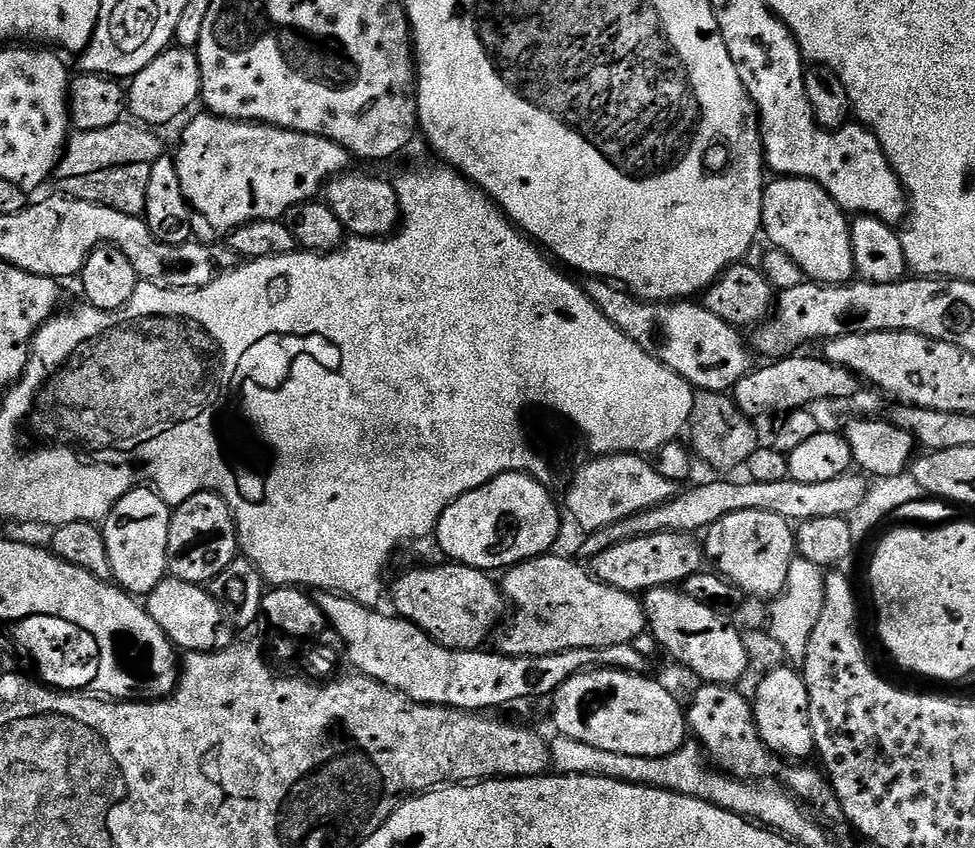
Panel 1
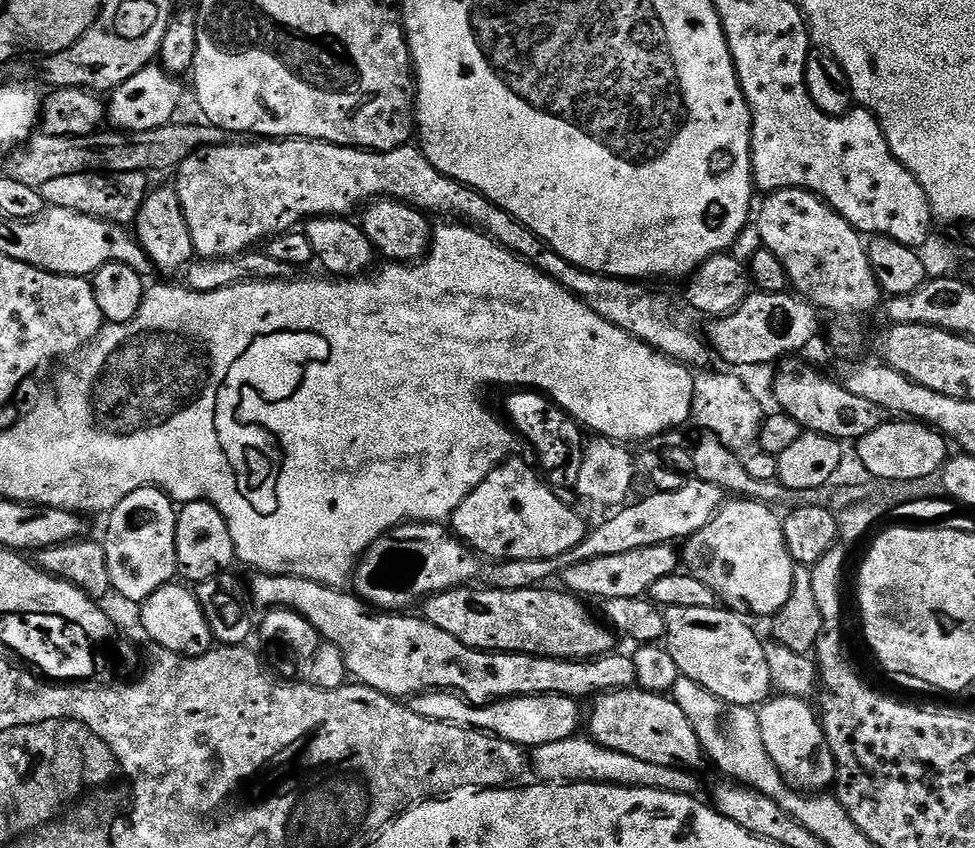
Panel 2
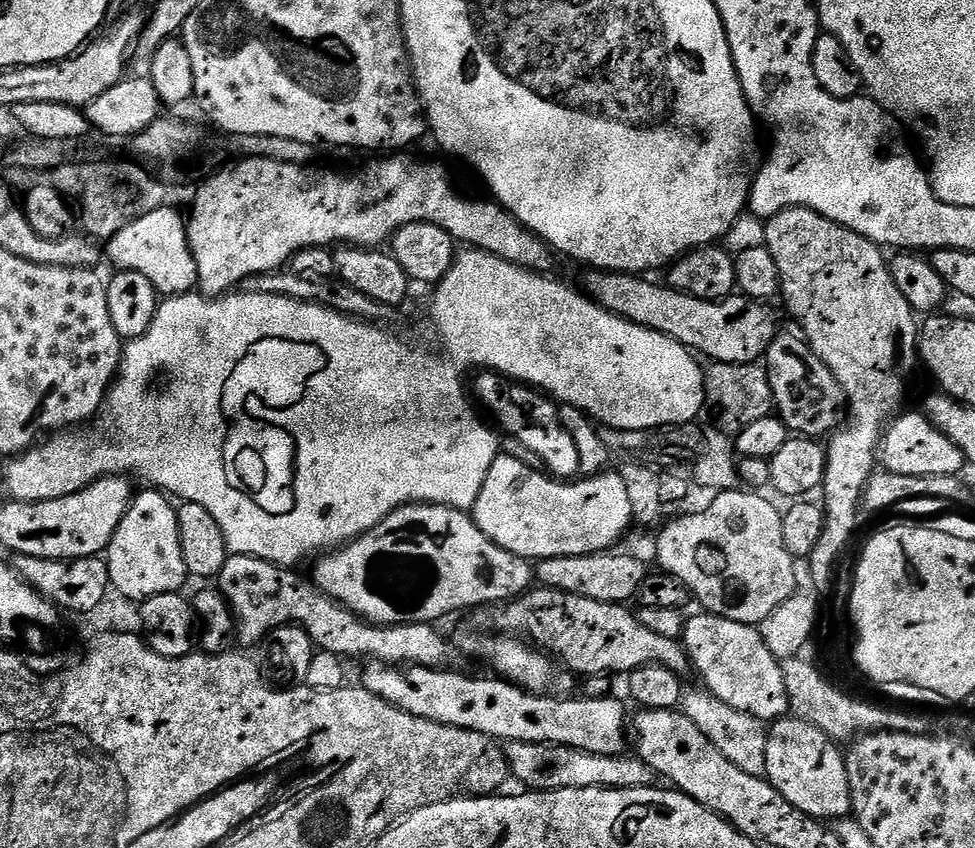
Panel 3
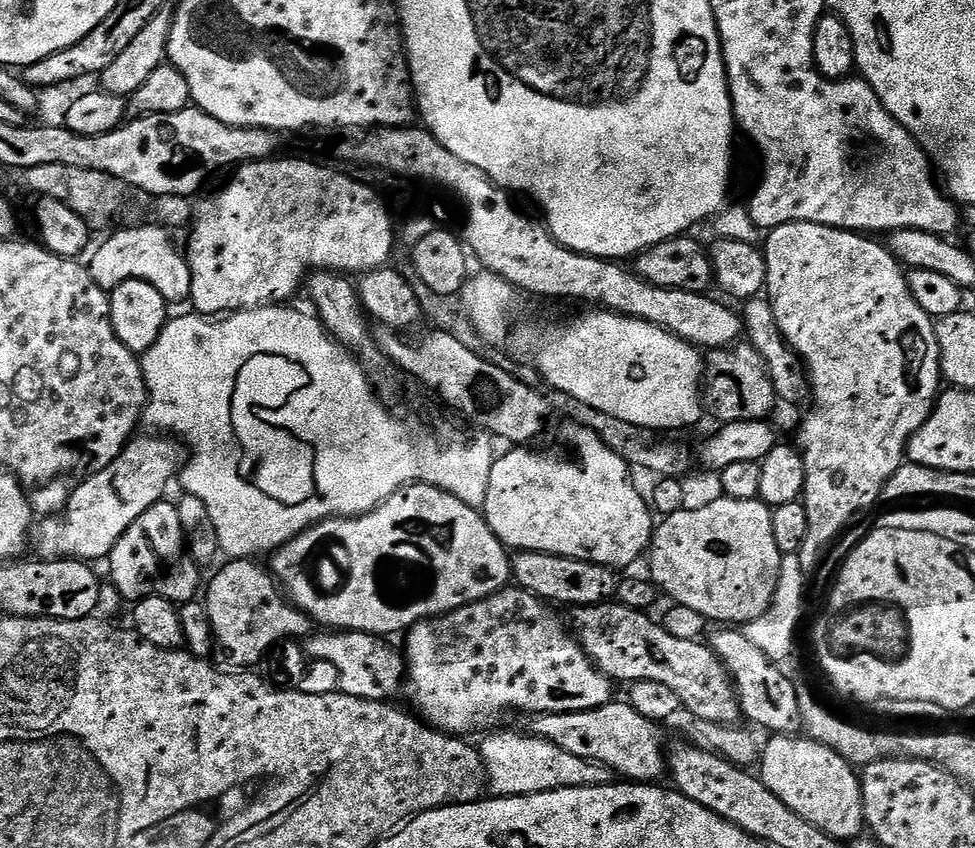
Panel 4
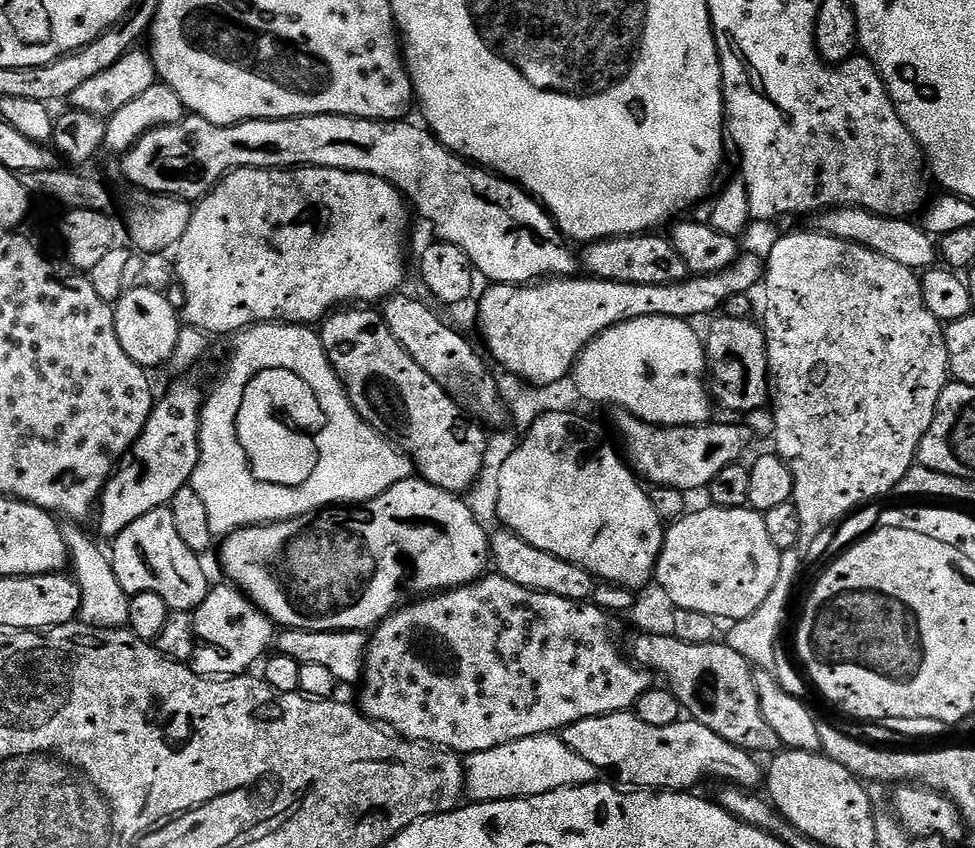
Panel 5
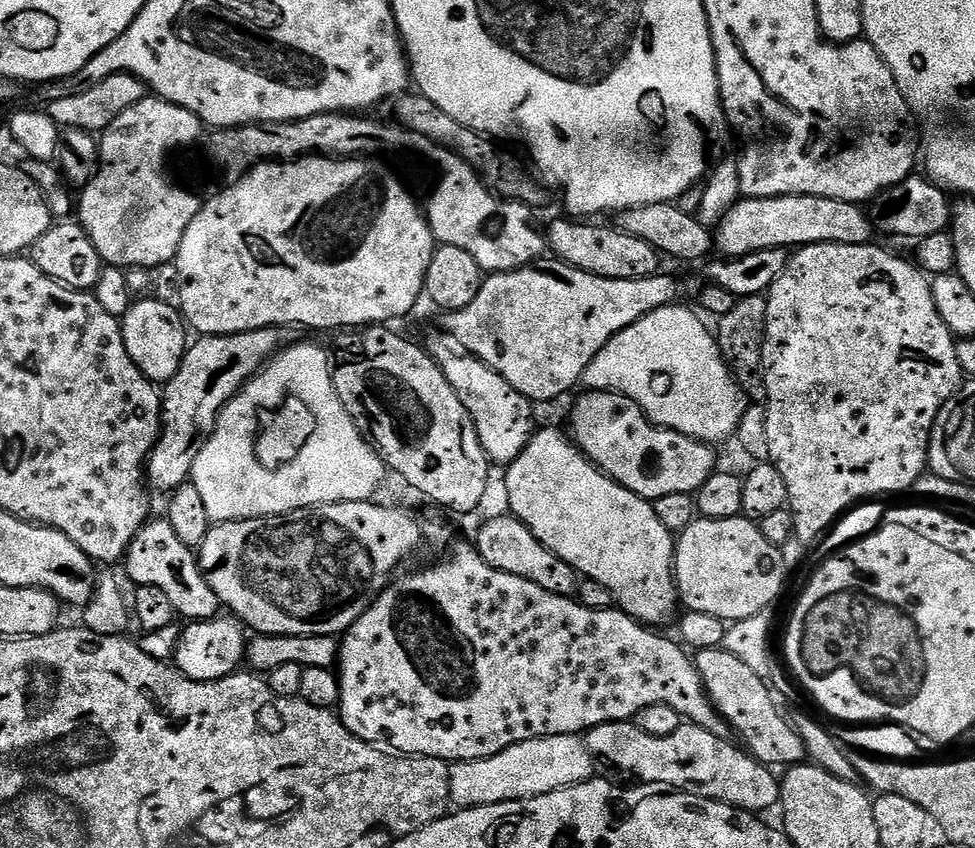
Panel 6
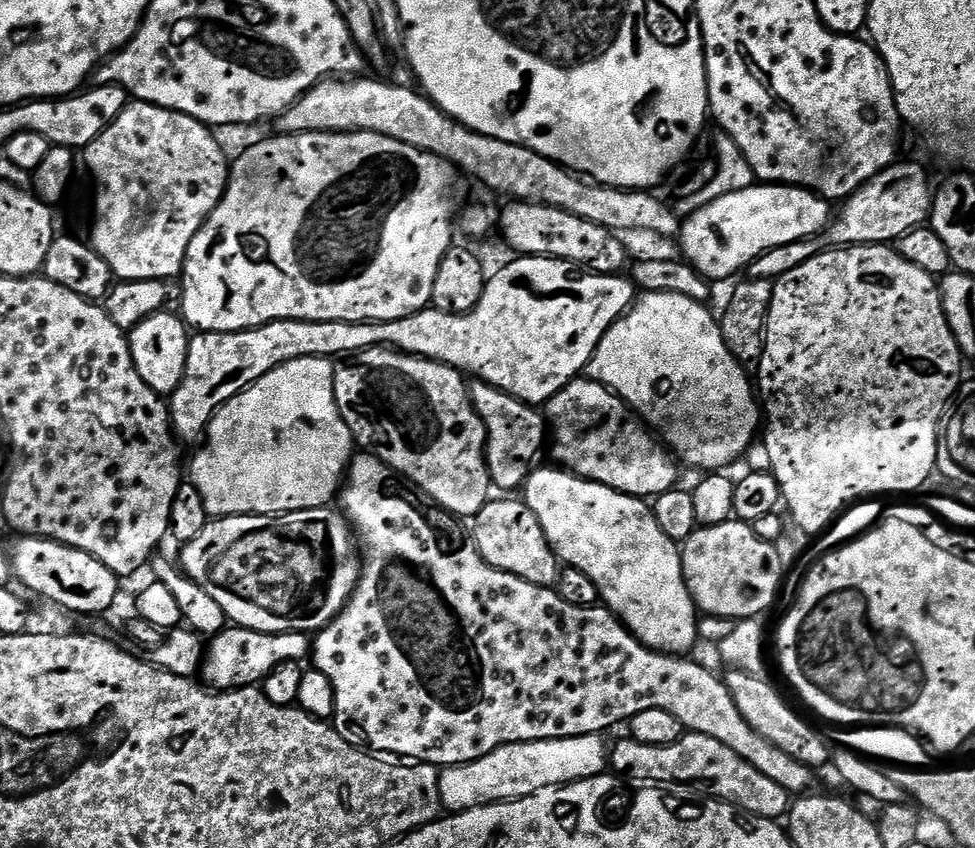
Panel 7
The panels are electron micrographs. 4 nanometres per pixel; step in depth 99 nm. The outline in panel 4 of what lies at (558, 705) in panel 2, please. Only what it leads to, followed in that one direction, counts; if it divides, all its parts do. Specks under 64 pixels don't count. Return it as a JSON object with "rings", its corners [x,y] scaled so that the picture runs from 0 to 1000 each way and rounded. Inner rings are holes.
{"rings":[[[328,743],[315,751],[311,756],[310,763],[312,772],[317,778],[329,778],[338,781],[347,789],[347,804],[349,815],[363,823],[372,825],[389,825],[391,828],[405,827],[405,821],[412,816],[412,808],[416,802],[416,774],[413,768],[401,764],[397,754],[381,750],[374,745],[354,745],[352,743]],[[643,828],[619,830],[609,837],[585,842],[552,842],[541,846],[541,862],[556,870],[581,889],[589,889],[608,901],[619,901],[633,916],[644,922],[673,922],[683,910],[683,876],[681,863],[674,850],[658,847]]]}

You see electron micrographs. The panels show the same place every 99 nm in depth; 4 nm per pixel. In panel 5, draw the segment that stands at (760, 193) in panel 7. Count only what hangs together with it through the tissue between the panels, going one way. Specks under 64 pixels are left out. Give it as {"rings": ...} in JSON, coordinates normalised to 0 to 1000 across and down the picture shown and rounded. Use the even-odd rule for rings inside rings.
{"rings":[[[851,245],[840,251],[839,259],[840,272],[848,278],[891,292],[909,304],[917,304],[917,309],[922,309],[924,314],[936,318],[951,318],[961,310],[961,284],[943,263],[934,264],[934,258],[903,255],[898,250],[888,249],[887,245]]]}

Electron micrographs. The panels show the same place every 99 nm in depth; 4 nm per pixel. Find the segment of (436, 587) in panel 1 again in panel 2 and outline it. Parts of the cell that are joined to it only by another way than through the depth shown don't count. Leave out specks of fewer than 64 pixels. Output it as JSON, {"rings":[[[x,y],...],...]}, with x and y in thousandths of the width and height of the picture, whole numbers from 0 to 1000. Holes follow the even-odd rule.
{"rings":[[[473,691],[440,703],[433,712],[433,725],[449,743],[466,748],[474,762],[489,764],[495,769],[538,769],[545,774],[563,774],[569,778],[608,778],[610,774],[623,774],[633,763],[634,750],[618,730],[613,729],[602,717],[596,704],[573,692],[551,691],[519,696],[508,691],[488,693]]]}

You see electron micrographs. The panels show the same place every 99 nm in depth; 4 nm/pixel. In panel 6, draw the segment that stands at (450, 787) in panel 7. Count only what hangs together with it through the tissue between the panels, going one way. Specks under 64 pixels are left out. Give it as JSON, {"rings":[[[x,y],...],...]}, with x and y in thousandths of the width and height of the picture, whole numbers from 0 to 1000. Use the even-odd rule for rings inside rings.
{"rings":[[[561,868],[523,880],[503,894],[461,904],[462,941],[469,954],[538,943],[608,919],[609,897],[595,868]]]}

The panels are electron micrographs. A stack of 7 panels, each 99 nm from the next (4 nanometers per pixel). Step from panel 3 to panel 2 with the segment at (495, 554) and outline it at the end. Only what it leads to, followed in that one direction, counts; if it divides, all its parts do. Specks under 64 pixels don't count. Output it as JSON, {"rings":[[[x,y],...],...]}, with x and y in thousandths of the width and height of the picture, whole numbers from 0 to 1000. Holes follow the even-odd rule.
{"rings":[[[709,564],[703,565],[696,578],[675,580],[666,579],[666,585],[657,590],[649,588],[635,601],[629,603],[625,613],[619,613],[611,624],[600,626],[597,639],[581,653],[570,656],[566,660],[522,660],[508,666],[504,688],[510,693],[531,696],[557,690],[566,678],[575,672],[591,667],[593,663],[605,663],[609,658],[627,658],[629,653],[646,653],[646,649],[670,646],[680,642],[692,643],[706,637],[720,620],[724,620],[738,605],[745,593],[745,581],[728,568],[720,568]],[[419,616],[412,618],[408,623],[396,629],[392,634],[388,634],[382,640],[365,667],[363,676],[364,702],[370,708],[382,713],[387,719],[395,722],[413,723],[415,719],[430,713],[439,706],[440,703],[448,703],[451,698],[456,698],[463,693],[480,691],[492,675],[493,662],[489,652],[481,643],[475,640],[471,632],[464,626],[463,621],[450,618],[429,618]]]}

